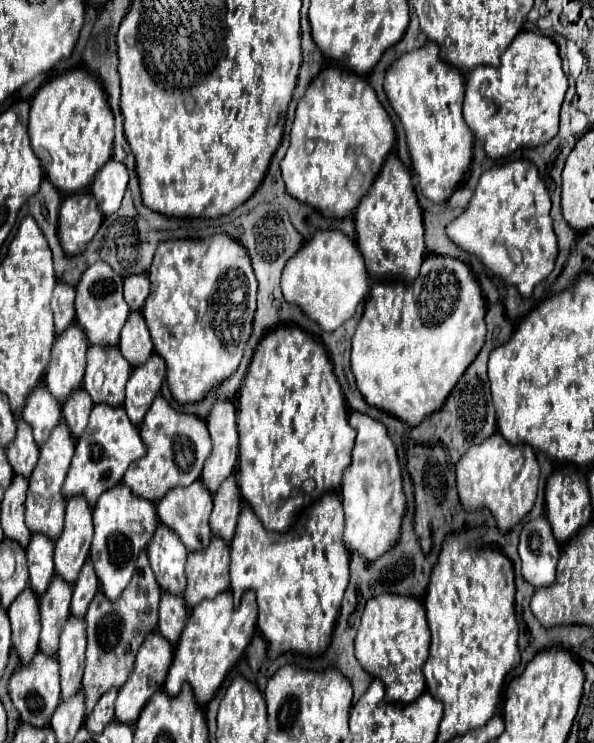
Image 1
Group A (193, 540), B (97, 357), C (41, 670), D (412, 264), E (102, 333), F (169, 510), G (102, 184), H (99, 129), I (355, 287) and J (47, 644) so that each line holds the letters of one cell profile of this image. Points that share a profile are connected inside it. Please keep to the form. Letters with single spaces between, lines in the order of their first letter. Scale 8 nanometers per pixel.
A F
B
C
D
E
G
H
I
J

